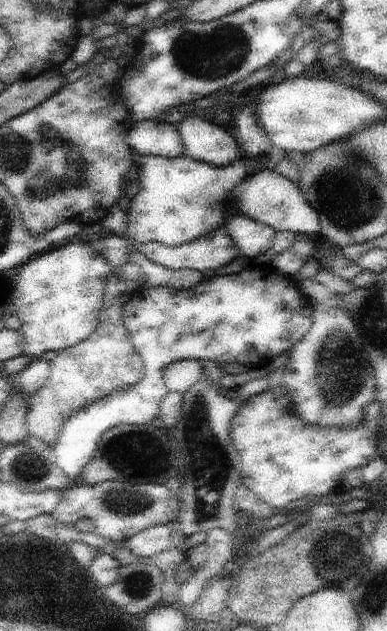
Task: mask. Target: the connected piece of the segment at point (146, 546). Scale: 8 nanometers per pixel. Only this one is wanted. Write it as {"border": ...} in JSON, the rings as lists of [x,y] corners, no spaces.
{"border":[[[174,523],[149,527],[133,535],[127,542],[127,546],[130,548],[130,552],[142,558],[143,561],[167,550],[172,531],[175,528]]]}

